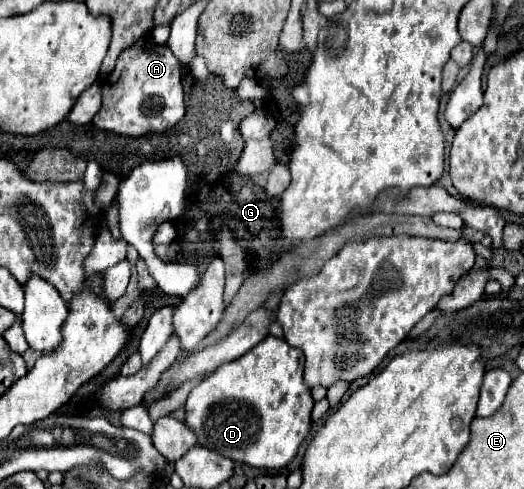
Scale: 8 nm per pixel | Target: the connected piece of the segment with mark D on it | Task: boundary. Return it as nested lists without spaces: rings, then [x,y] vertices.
[[[267,336],[241,358],[225,362],[205,376],[191,390],[185,404],[185,424],[197,434],[197,444],[233,462],[243,462],[255,468],[283,468],[289,464],[311,428],[313,398],[303,382],[303,362],[305,358],[301,350],[289,346],[283,338]]]

